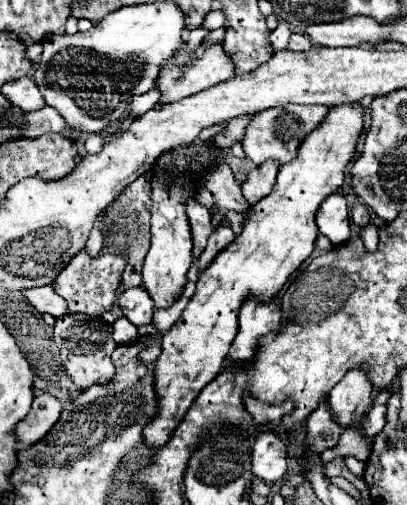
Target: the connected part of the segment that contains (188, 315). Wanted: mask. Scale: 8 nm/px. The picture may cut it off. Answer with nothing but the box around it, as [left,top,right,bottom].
[143,103,365,449]

